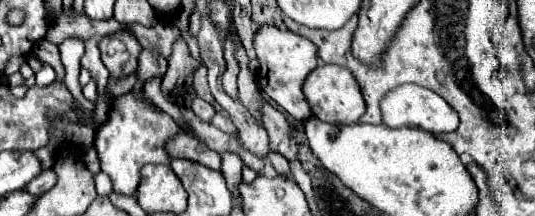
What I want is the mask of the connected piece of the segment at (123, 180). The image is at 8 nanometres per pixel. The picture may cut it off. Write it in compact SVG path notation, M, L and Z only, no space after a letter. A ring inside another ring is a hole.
M141 88L117 98L111 106L109 120L95 134L95 150L101 160L101 170L109 174L113 182L113 190L121 194L135 194L139 184L139 168L151 162L169 164L171 156L165 152L165 140L175 136L181 130L169 114L157 108L151 100L141 100L137 94Z

